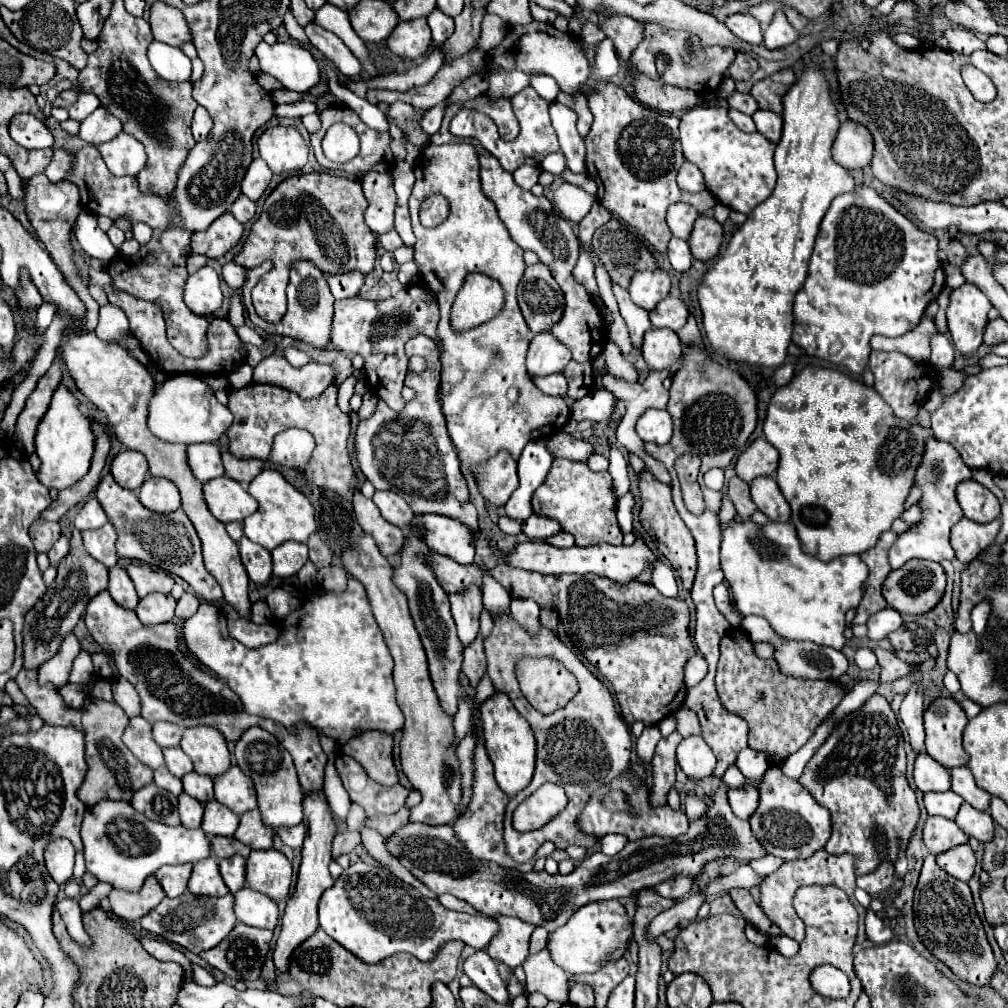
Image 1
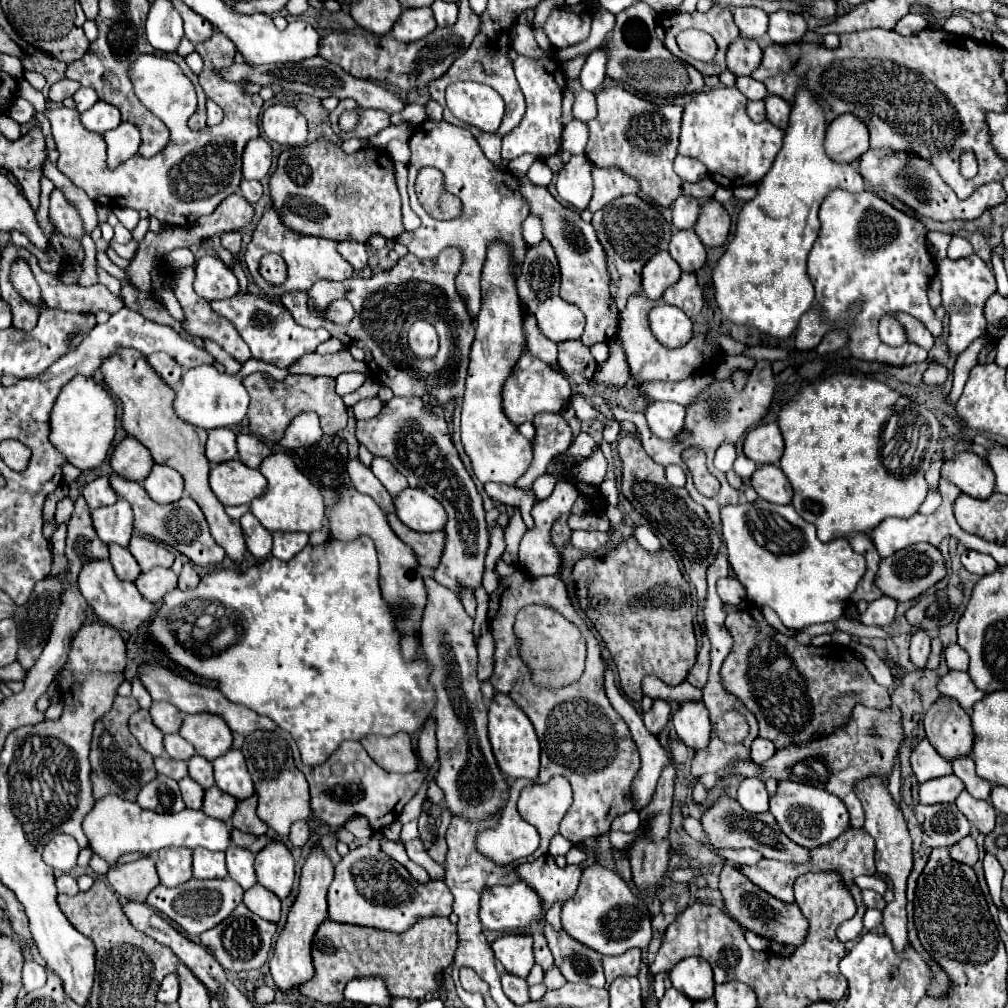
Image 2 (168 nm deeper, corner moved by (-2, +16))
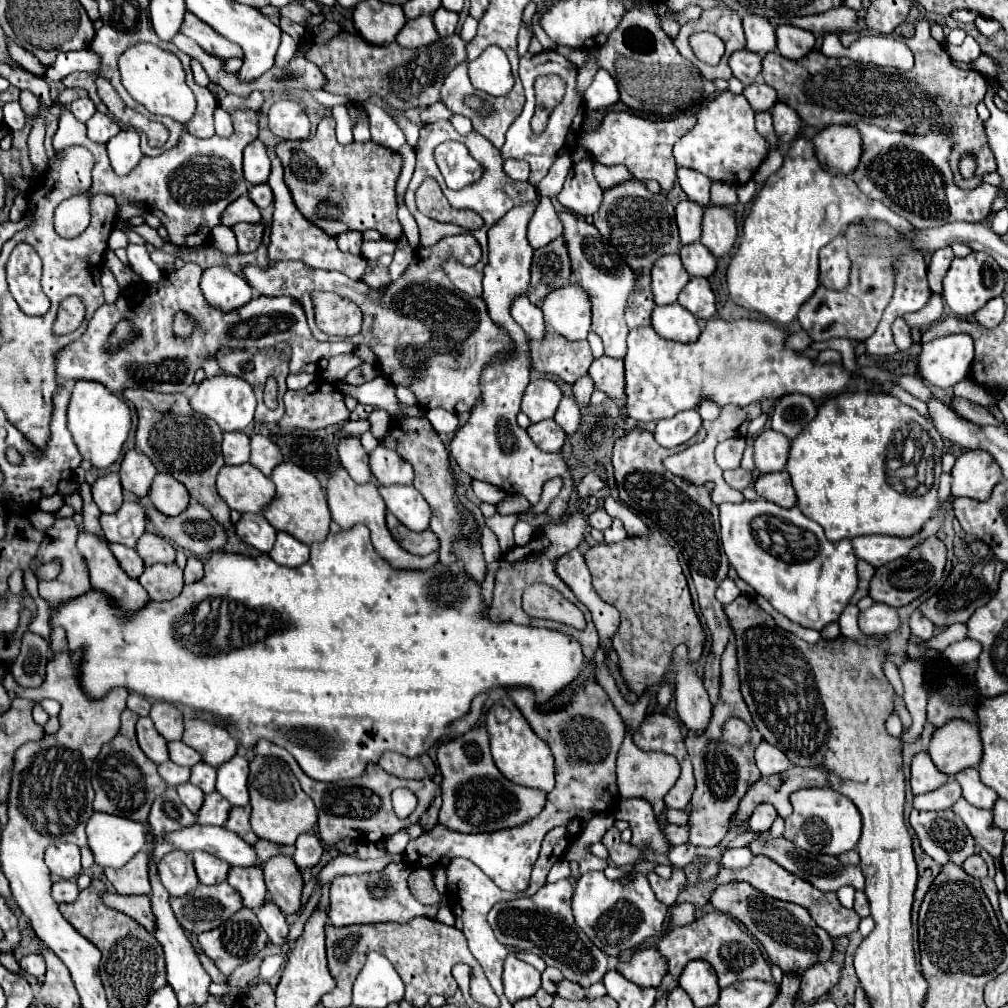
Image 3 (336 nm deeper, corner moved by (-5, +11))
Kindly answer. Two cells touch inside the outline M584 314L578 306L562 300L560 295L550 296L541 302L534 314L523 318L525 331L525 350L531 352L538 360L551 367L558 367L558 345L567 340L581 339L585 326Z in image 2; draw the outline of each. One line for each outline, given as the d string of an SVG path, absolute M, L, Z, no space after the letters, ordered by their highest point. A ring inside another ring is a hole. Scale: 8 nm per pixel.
M560 295L550 296L547 300L541 302L534 312L536 324L546 338L559 345L563 341L581 339L585 326L584 314L578 306L569 304L568 301L562 300Z
M528 314L523 318L523 329L525 331L525 350L531 352L531 355L536 356L545 364L557 368L558 345L540 332L534 314Z

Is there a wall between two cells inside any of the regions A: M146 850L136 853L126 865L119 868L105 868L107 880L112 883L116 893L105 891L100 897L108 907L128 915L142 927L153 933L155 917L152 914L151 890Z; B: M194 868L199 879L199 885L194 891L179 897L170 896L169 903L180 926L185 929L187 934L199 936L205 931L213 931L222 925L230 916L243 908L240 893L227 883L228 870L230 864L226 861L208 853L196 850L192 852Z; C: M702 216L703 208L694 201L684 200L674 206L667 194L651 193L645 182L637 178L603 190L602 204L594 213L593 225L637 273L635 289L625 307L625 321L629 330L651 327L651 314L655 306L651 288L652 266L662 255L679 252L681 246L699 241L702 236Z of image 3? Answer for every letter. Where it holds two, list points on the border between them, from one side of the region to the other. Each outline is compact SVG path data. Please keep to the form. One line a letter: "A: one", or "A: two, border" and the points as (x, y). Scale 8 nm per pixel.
A: two, border (116, 893), (132, 894), (148, 895)
B: two, border (226, 881), (224, 880), (216, 884), (199, 884)
C: two, border (675, 206), (674, 220), (681, 245)

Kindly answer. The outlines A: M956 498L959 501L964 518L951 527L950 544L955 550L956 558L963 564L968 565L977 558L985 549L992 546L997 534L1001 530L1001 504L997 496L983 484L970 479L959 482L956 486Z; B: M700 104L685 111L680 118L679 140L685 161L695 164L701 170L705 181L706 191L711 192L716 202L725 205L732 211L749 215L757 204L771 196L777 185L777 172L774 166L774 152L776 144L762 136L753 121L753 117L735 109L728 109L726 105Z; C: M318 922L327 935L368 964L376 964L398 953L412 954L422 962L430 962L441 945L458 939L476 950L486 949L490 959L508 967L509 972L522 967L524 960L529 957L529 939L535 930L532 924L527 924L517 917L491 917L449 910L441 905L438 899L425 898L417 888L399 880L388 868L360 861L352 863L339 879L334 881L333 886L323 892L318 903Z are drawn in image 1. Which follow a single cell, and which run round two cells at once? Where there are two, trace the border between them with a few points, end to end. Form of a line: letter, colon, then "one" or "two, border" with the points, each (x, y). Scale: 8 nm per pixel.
A: two, border (964, 517), (981, 523), (991, 521), (995, 517), (998, 518)
B: two, border (729, 109), (728, 116), (741, 130), (746, 132), (756, 131)
C: two, border (496, 917), (499, 924), (498, 934), (486, 948)

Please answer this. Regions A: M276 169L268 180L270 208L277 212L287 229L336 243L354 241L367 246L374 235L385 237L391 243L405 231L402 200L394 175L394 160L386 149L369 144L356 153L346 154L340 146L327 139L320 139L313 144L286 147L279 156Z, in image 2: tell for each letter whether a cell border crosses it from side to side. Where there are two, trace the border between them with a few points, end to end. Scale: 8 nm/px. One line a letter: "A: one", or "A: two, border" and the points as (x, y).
A: one

